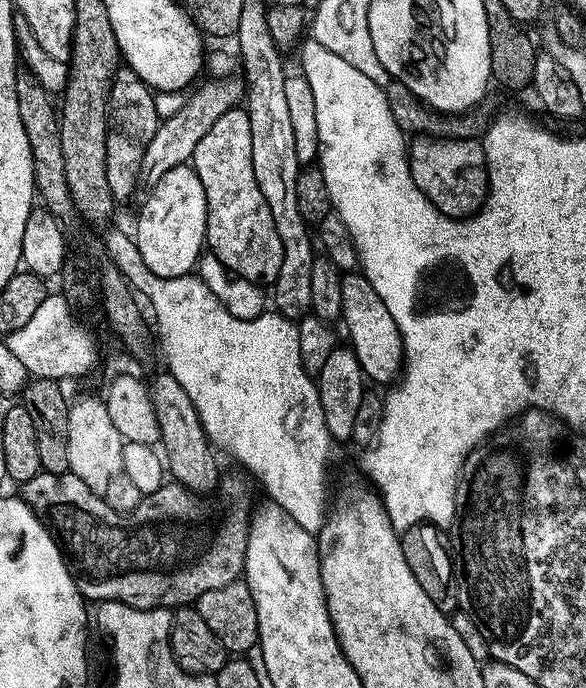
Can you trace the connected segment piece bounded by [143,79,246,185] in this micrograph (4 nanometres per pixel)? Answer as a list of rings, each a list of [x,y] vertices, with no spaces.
[[[220,80],[217,84],[202,85],[173,116],[161,119],[160,129],[154,138],[150,138],[150,146],[146,148],[143,175],[149,185],[157,184],[166,173],[174,170],[174,166],[188,164],[198,142],[202,142],[202,134],[206,134],[206,130],[210,130],[210,126],[214,126],[222,114],[237,107],[245,99],[245,85],[237,80]]]

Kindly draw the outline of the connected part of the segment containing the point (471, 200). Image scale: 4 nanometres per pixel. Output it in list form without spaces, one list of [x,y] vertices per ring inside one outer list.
[[[413,139],[408,149],[408,165],[418,190],[451,220],[467,220],[484,205],[488,196],[488,163],[479,139]]]

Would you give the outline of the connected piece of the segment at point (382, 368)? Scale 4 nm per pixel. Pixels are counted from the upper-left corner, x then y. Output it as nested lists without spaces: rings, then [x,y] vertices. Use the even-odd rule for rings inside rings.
[[[363,274],[344,276],[342,298],[344,299],[342,325],[344,324],[345,330],[348,331],[349,341],[347,340],[347,343],[358,358],[365,377],[371,383],[373,380],[376,384],[389,383],[388,385],[391,385],[405,371],[406,365],[402,334],[398,330],[390,310],[386,310],[386,302],[382,302],[382,298],[378,298],[378,290],[374,290],[374,286],[370,286],[370,282]]]

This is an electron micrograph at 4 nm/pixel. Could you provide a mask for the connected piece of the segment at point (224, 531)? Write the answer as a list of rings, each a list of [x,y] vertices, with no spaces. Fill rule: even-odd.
[[[41,470],[34,478],[30,478],[26,483],[19,485],[18,495],[21,500],[27,502],[30,510],[34,510],[36,517],[54,533],[60,551],[64,554],[68,571],[72,573],[76,581],[76,589],[80,591],[81,596],[89,601],[96,600],[95,602],[117,600],[135,608],[167,608],[172,610],[177,606],[191,605],[202,594],[206,594],[206,590],[218,590],[227,584],[235,584],[241,579],[244,571],[244,559],[246,558],[246,546],[248,545],[248,526],[254,511],[252,488],[248,485],[249,477],[244,476],[225,475],[214,493],[214,498],[212,498],[216,500],[210,501],[208,505],[200,504],[201,497],[197,493],[191,492],[189,488],[184,488],[175,482],[165,482],[158,490],[154,490],[149,496],[143,497],[136,511],[131,515],[110,510],[110,506],[105,502],[101,493],[90,490],[90,486],[86,486],[86,482],[82,482],[82,478],[78,478],[69,471],[48,473]]]

